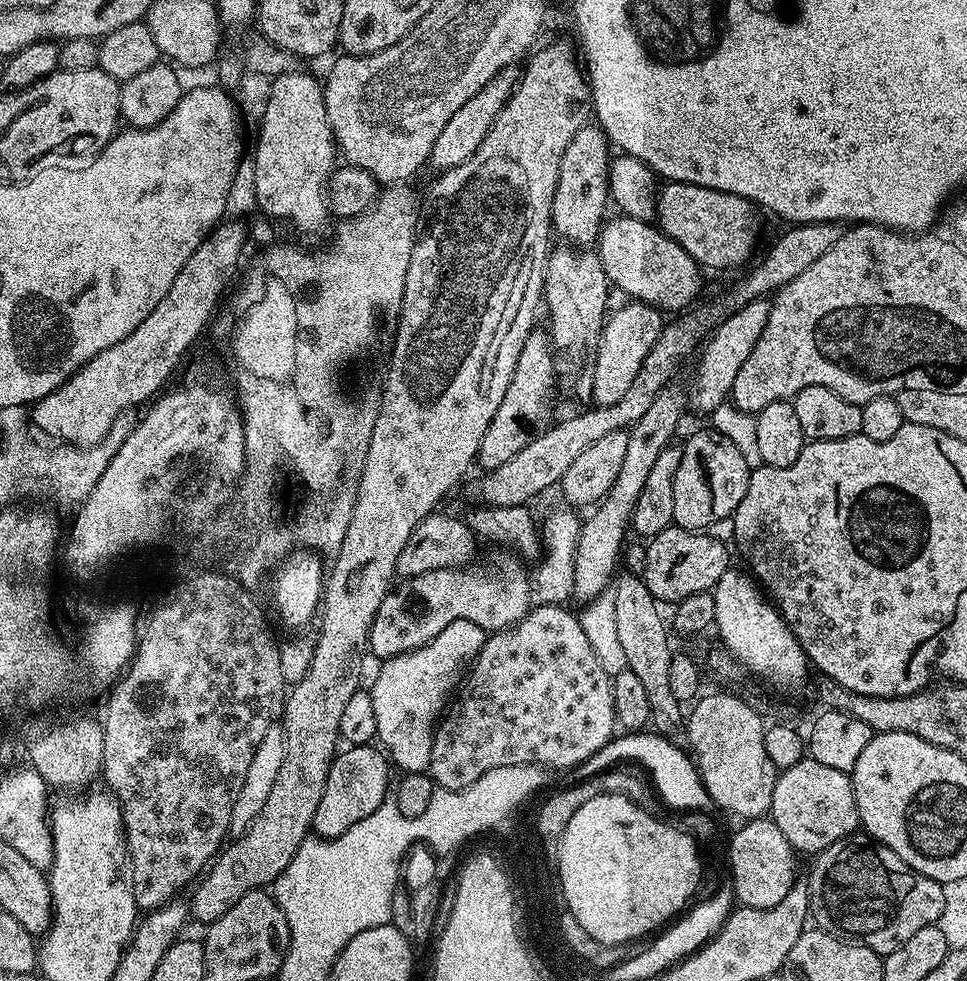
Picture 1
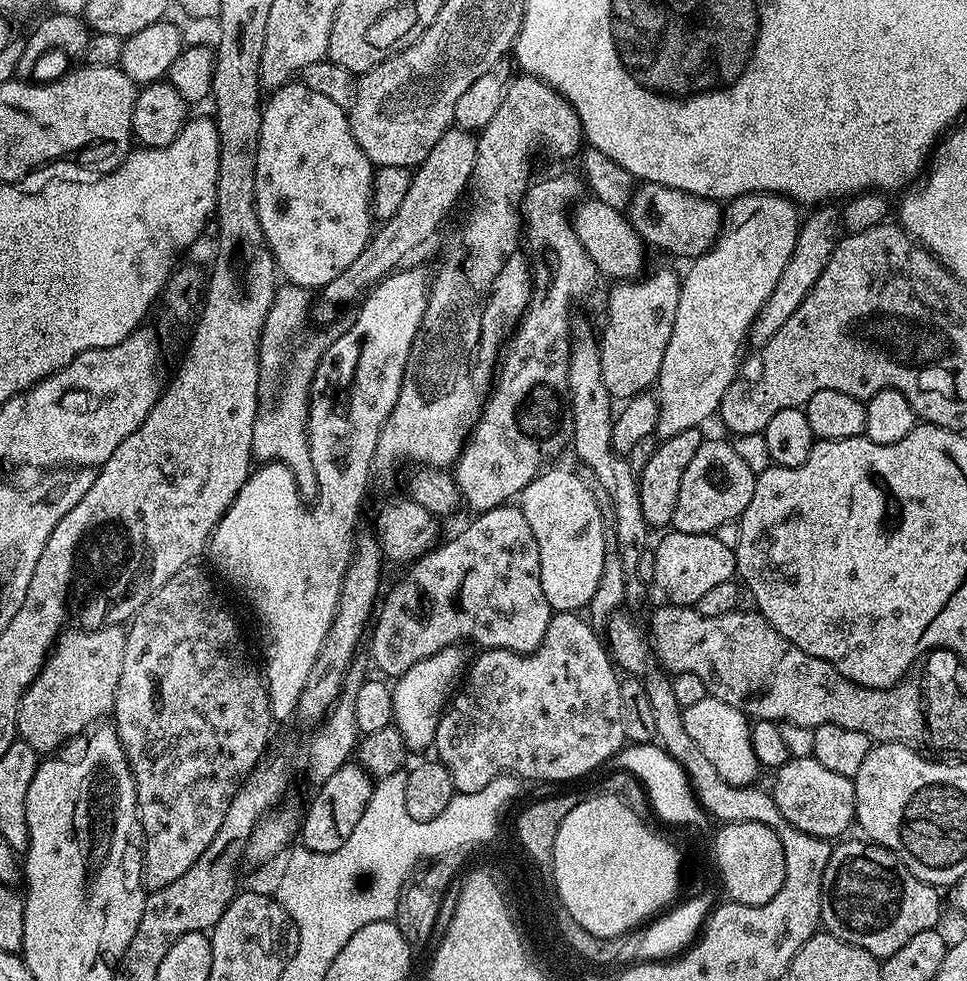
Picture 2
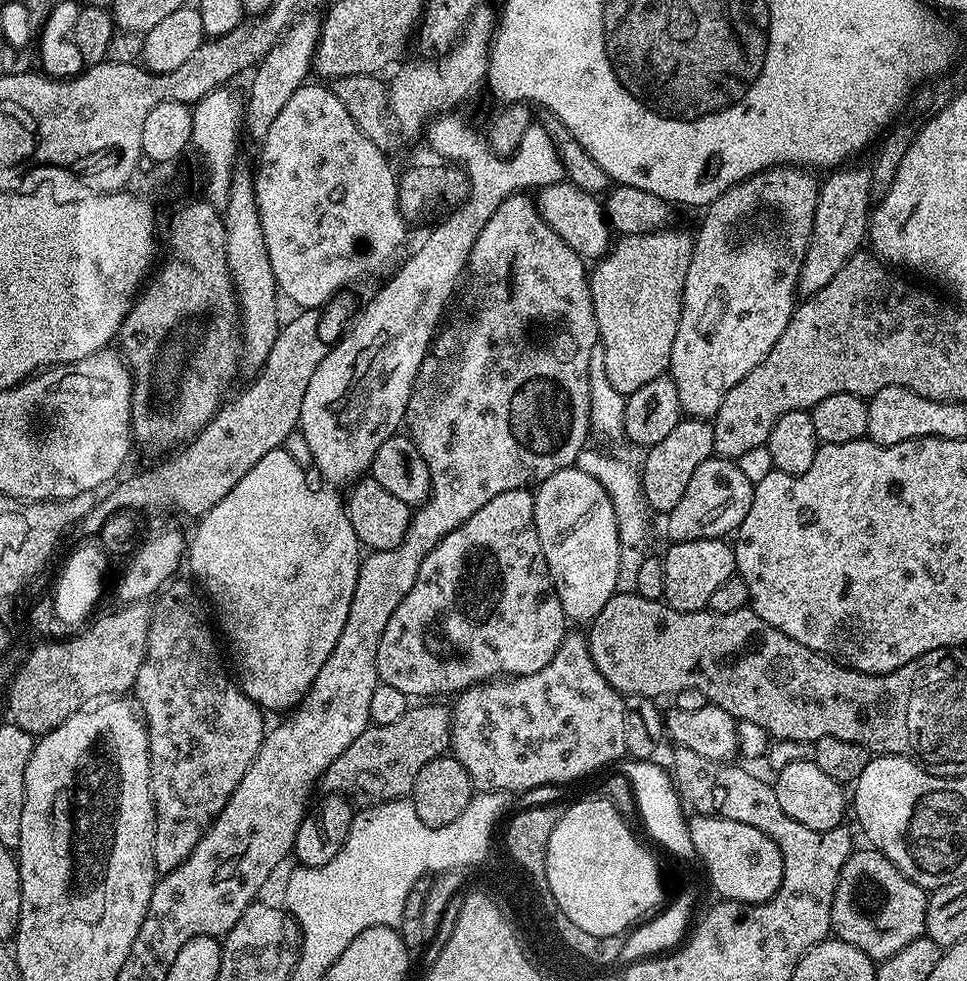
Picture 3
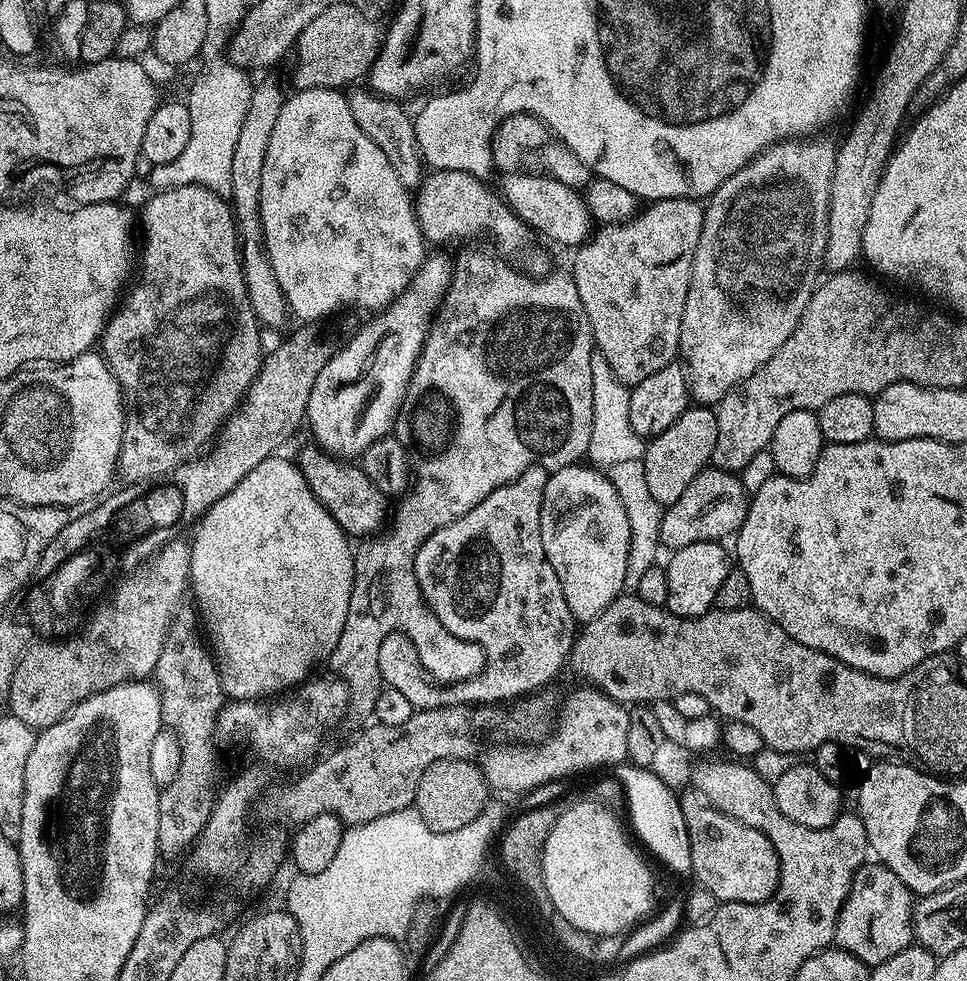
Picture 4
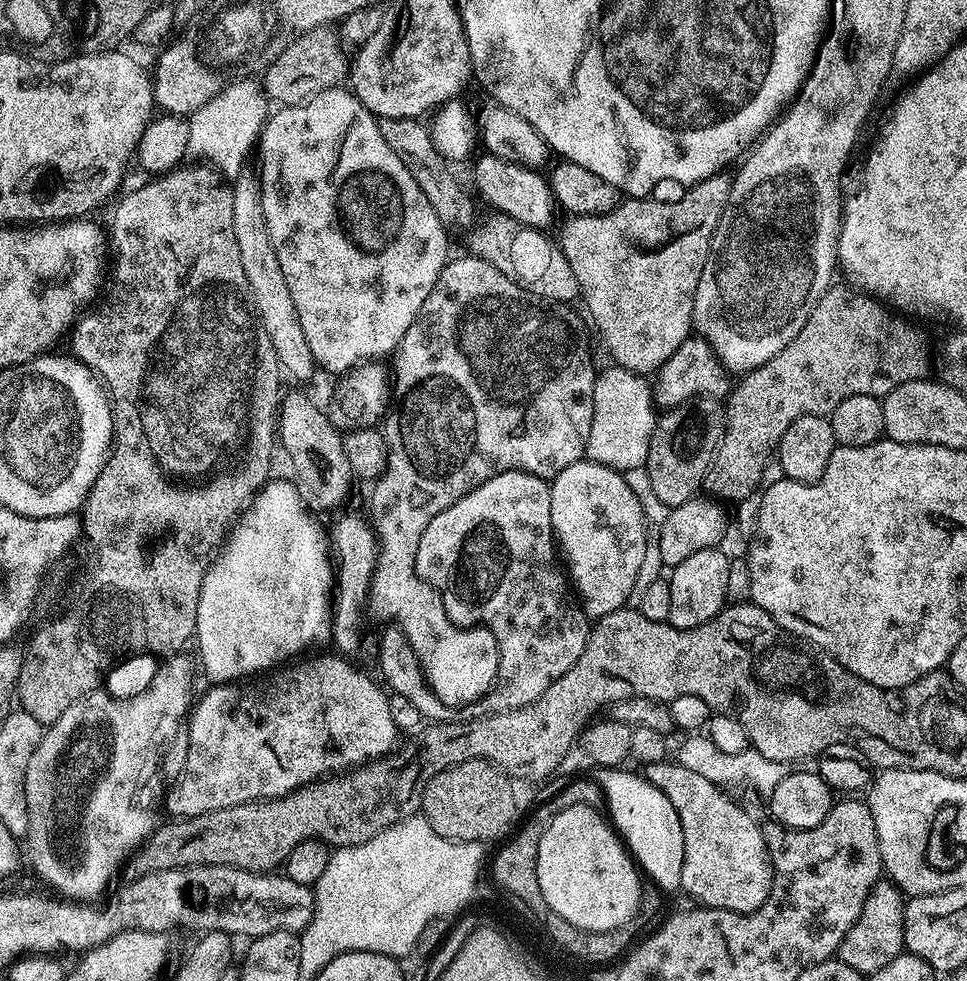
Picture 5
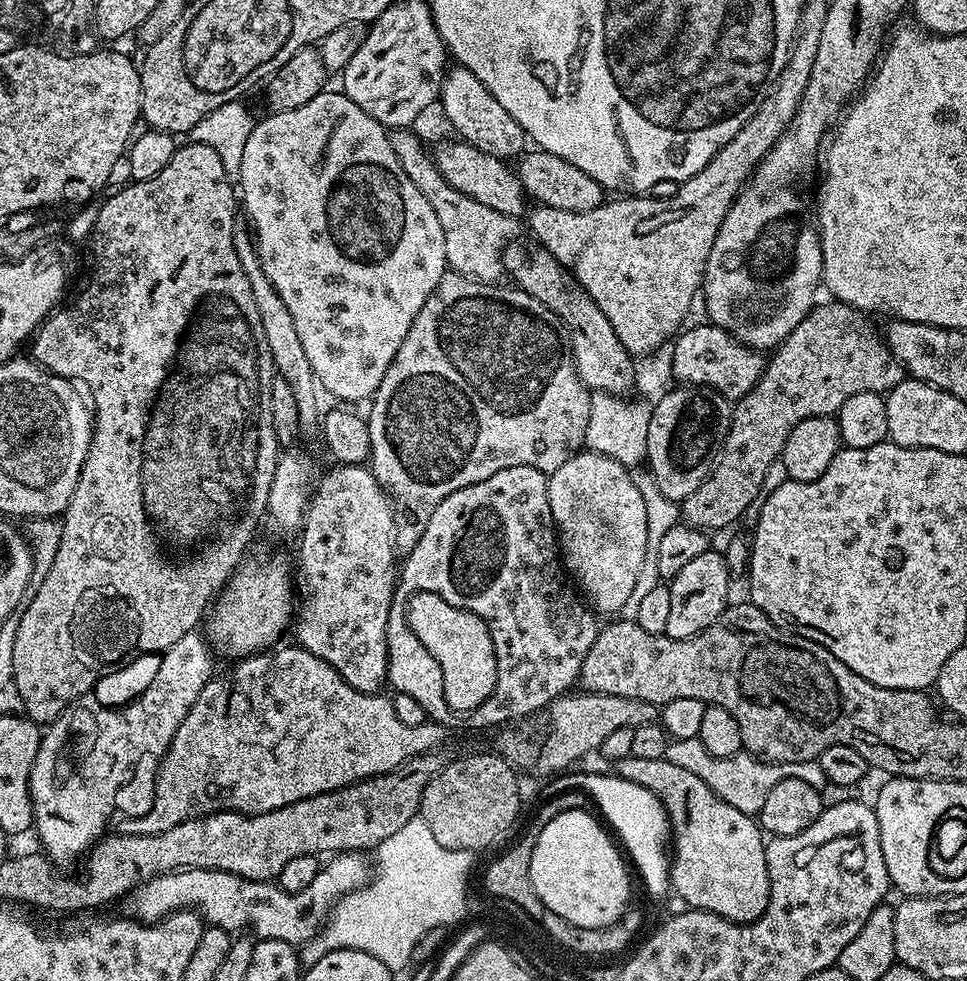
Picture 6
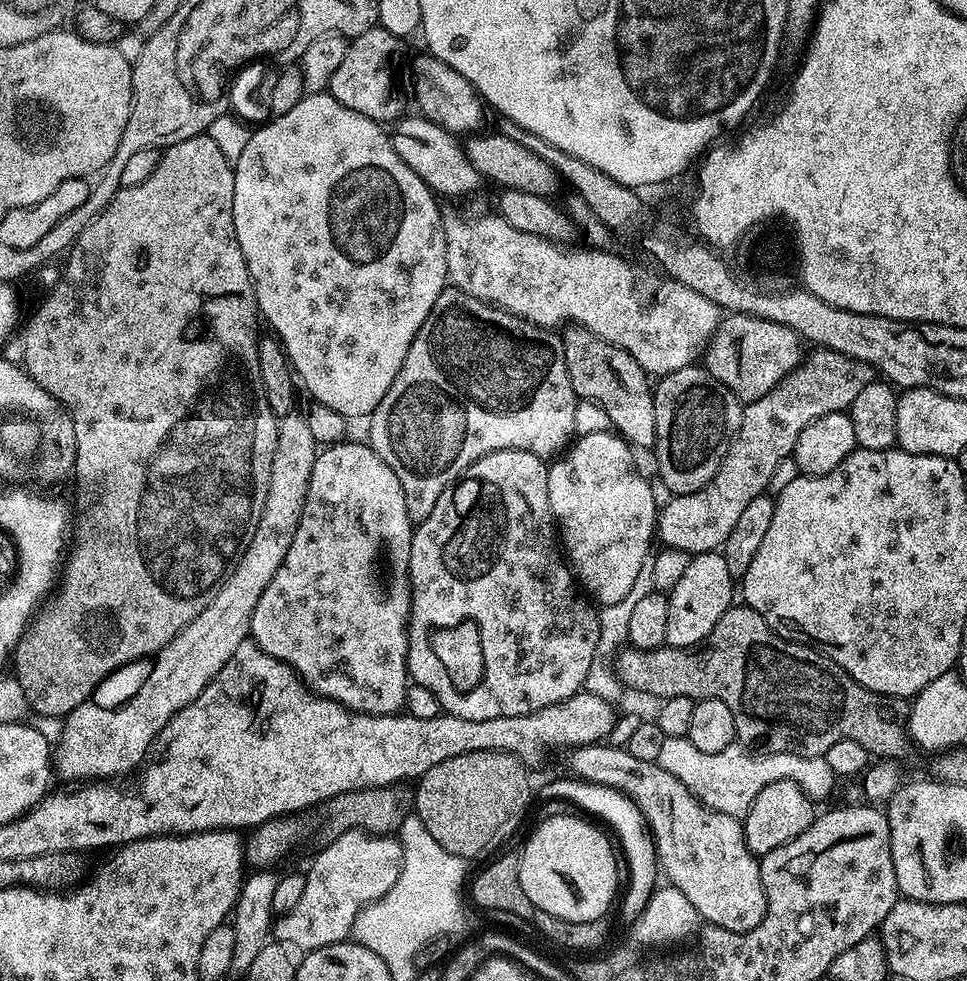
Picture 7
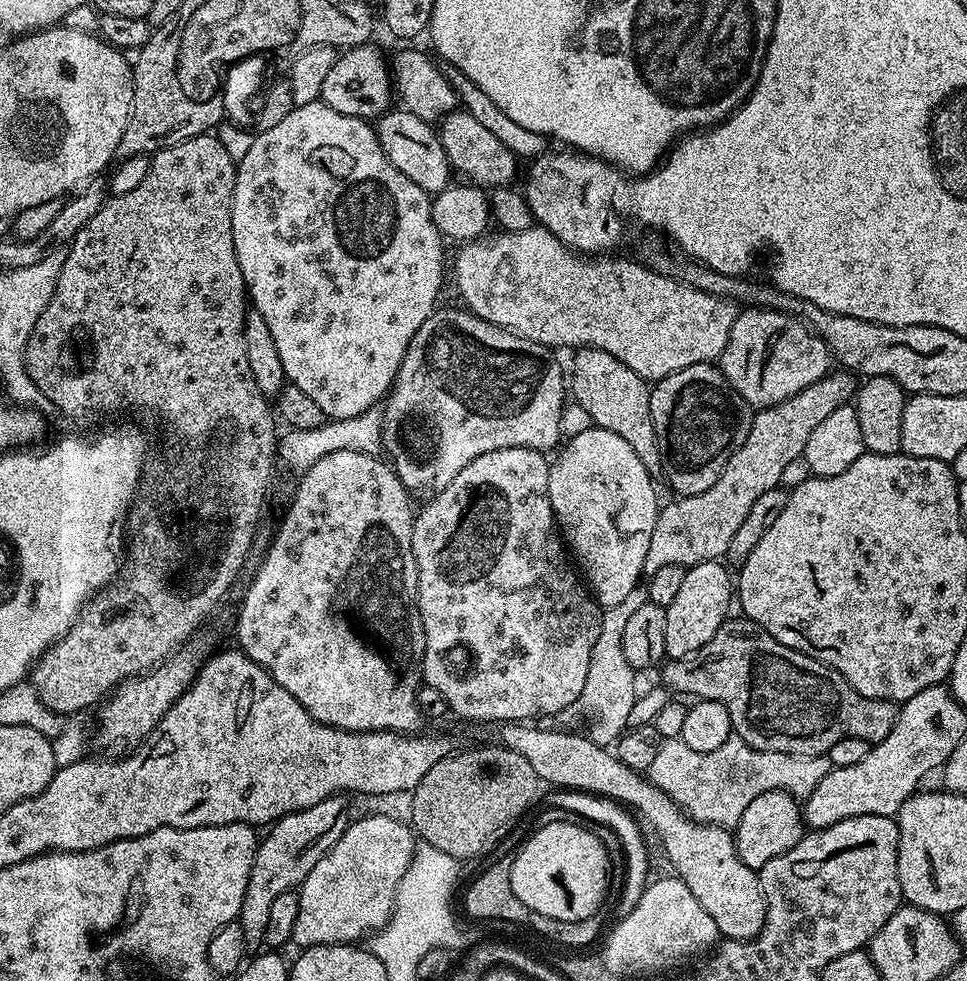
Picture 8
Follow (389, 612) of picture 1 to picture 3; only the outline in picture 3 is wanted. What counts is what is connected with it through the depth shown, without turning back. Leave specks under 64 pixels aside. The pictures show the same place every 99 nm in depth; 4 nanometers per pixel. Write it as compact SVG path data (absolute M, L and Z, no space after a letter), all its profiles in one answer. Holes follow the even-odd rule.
M527 487L506 490L502 494L490 498L490 502L486 502L486 506L482 506L482 510L478 510L478 514L470 514L470 518L466 518L466 522L462 522L462 526L458 526L453 532L446 534L446 538L442 538L434 546L434 550L430 550L430 554L426 554L410 594L406 594L406 598L402 598L398 610L394 610L394 614L390 614L390 622L386 622L386 630L382 630L382 638L378 641L376 675L379 683L394 686L395 689L400 690L409 698L415 698L415 696L420 696L416 698L440 698L443 692L459 694L477 682L493 678L529 676L542 670L542 666L546 666L550 662L550 658L554 658L558 646L562 646L566 635L564 624L566 625L566 617L562 610L562 602L558 598L556 587L550 578L550 570L546 566L546 558L542 554L542 542L538 542L538 530L534 526L533 493ZM432 627L440 628L441 634L450 643L457 644L472 659L472 664L447 664L446 661L439 660L432 653L431 646L428 645L428 628Z

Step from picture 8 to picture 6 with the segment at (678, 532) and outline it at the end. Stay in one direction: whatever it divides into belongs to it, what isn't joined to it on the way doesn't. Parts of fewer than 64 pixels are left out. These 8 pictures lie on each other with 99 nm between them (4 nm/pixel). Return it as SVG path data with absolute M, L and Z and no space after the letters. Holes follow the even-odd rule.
M817 303L808 316L802 318L798 326L794 326L791 334L771 353L772 360L770 356L756 385L741 400L735 401L730 430L712 471L702 486L698 486L698 490L694 490L694 494L682 502L683 523L691 528L713 530L724 528L736 519L739 521L750 502L761 499L760 491L766 470L770 470L770 462L779 460L780 452L786 446L786 438L790 438L790 430L794 430L798 422L819 416L835 417L846 398L854 398L854 394L863 392L886 394L898 386L898 382L905 380L904 367L889 352L881 333L879 336L875 326L868 321L871 319L848 304L831 303Z

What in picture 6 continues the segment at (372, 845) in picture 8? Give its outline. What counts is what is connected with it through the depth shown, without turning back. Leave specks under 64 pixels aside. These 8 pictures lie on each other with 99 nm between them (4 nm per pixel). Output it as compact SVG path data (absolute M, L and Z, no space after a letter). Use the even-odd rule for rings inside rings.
M341 852L333 855L329 864L321 867L318 878L306 886L306 890L288 892L281 888L279 883L265 882L262 880L247 880L241 876L235 876L233 872L221 872L214 868L182 868L178 872L161 872L160 875L144 880L138 887L132 889L123 897L122 905L129 917L139 920L141 924L157 924L174 912L191 910L200 915L201 920L207 922L213 928L221 928L230 934L240 934L243 928L253 928L255 934L262 940L277 940L278 942L290 942L293 946L304 944L316 937L317 932L324 926L332 907L346 894L357 892L364 887L370 879L370 860L367 855L359 852Z

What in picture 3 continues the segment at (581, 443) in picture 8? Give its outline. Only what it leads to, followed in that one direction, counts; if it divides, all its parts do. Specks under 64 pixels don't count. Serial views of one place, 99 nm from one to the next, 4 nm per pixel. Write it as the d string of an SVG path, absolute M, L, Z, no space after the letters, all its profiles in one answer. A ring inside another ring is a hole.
M571 466L559 469L556 473L550 474L544 480L539 481L538 487L534 492L534 526L538 530L538 542L542 542L542 554L546 558L546 566L550 570L550 578L556 587L558 598L562 602L562 610L565 617L569 621L577 620L578 623L587 625L602 610L602 606L606 606L606 602L610 602L610 598L616 595L616 583L618 582L618 522L614 514L614 506L610 502L610 494L606 494L606 490L602 490L602 486L593 478L589 472L585 472L583 467Z

